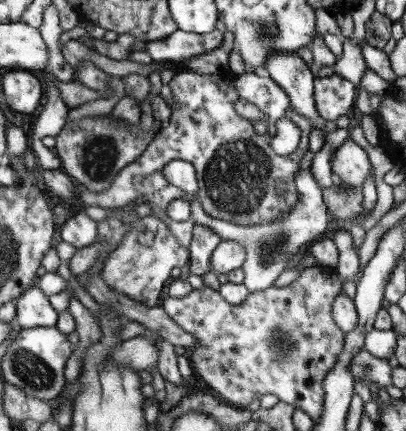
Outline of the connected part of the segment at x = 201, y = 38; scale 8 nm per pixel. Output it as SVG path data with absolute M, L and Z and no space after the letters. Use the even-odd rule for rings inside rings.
M178 29L164 39L146 42L144 51L152 60L176 60L185 64L185 61L210 53L222 44L224 32L218 29L210 33L192 33Z

